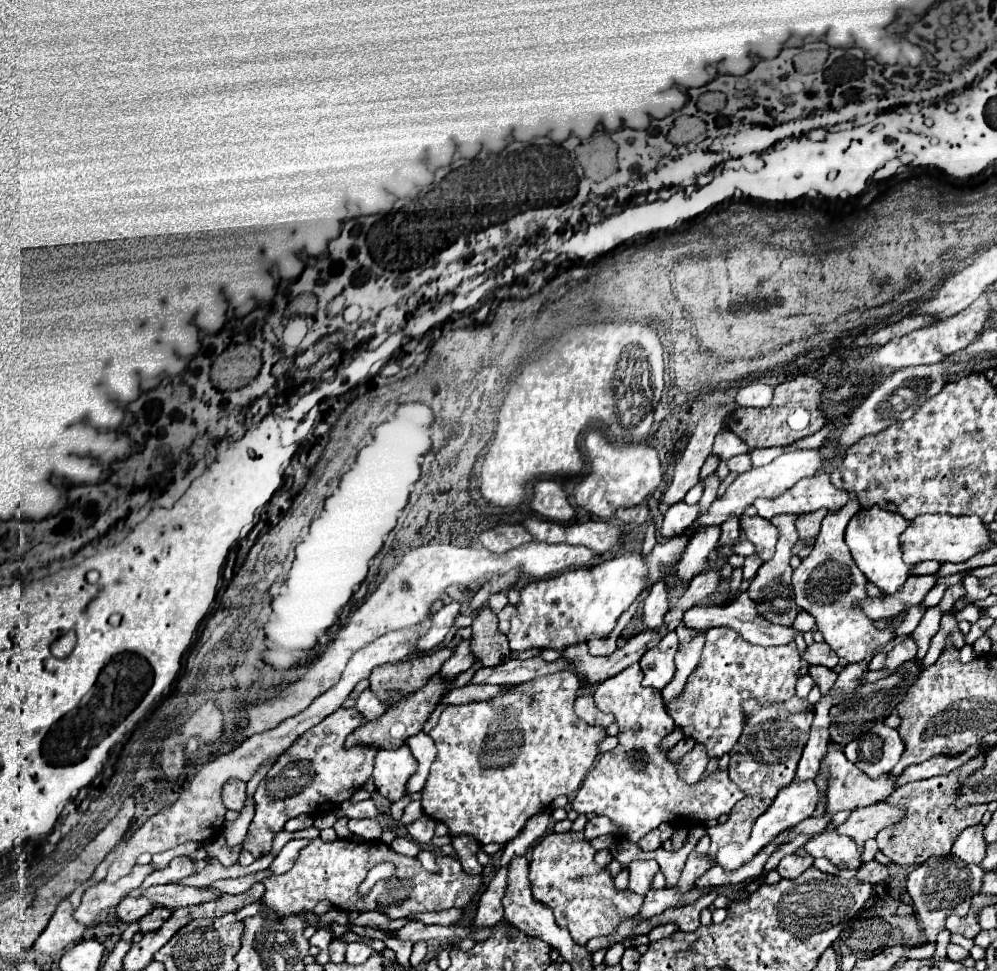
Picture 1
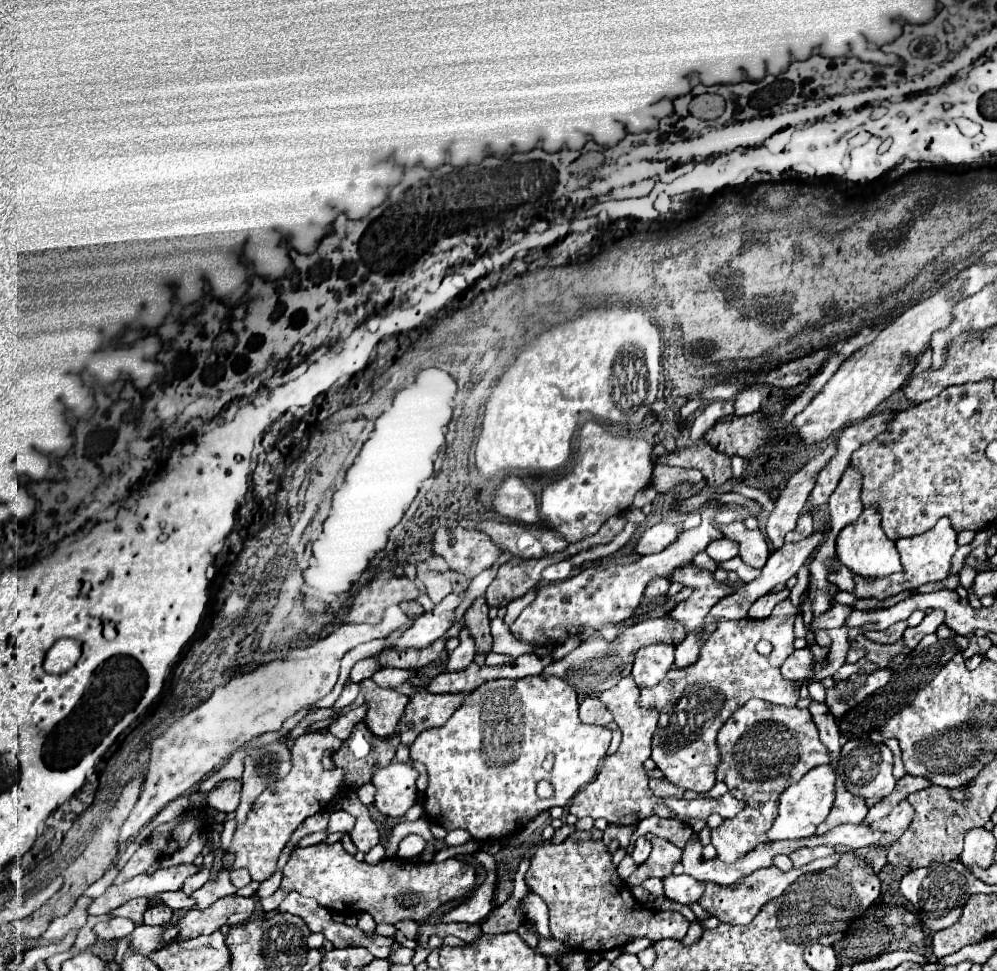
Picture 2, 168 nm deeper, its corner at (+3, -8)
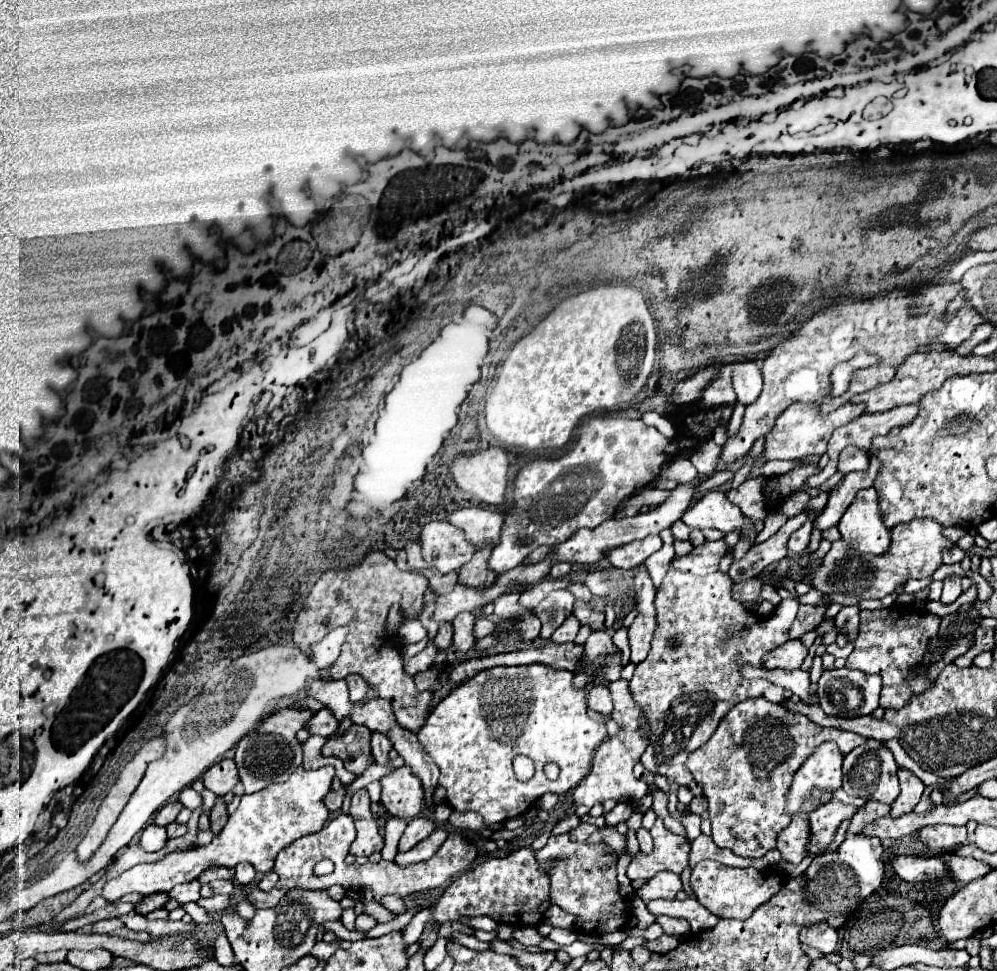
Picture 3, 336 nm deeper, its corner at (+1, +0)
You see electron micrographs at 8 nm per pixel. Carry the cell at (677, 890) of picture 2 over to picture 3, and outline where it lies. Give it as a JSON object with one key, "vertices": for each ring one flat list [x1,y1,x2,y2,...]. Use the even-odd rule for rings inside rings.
{"vertices":[[673,871,657,873,653,879,647,881,641,889,637,889,637,895,647,903,651,899,675,899,675,895,683,889,681,877]]}

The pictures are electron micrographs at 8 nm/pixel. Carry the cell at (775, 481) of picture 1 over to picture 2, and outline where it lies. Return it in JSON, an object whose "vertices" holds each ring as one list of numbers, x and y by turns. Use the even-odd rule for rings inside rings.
{"vertices":[[709,505,701,511,701,517,703,517,701,525,695,527,695,529,683,531,677,537,677,541,671,543,661,553,645,555,643,559,637,559,637,561,627,563,627,565,611,565,611,567,605,567,605,569,589,567,589,569,583,569,581,573,577,573,575,577,569,577,565,581,543,585,539,589,537,599,531,605,527,605,521,611,521,615,517,617,517,621,511,625,511,633,519,641,535,646,560,645,567,641,570,636,574,637,577,636,577,633,581,633,583,627,593,627,593,629,599,631,607,623,613,623,613,625,623,623,635,613,647,583,655,575,669,577,677,567,693,561,693,557,699,551,705,551,705,547,711,541,721,539,719,529,713,525,713,521,715,523,731,523,733,519,743,521,749,515,751,513,745,507,739,507,739,511,735,511,727,505,721,505,721,507]]}

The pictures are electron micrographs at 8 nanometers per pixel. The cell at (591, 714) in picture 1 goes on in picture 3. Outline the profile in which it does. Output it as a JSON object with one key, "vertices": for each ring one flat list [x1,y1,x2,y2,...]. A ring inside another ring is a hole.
{"vertices":[[595,685,587,691,587,705,589,709,601,711,601,713,611,713,613,711,613,701,611,701,611,693,607,687]]}

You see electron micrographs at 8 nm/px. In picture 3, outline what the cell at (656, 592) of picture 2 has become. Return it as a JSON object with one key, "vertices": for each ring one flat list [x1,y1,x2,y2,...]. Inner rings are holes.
{"vertices":[[671,529,661,531,659,537,663,539,663,547,661,547,657,553,653,553,653,555,645,561,645,567,647,567,651,579,653,579,653,583,655,583,657,587,661,585,661,581,663,581,663,577,665,577,665,573,667,573,667,569,669,569,673,557,675,557,675,549,673,549,673,541,675,541,675,539,673,539]]}

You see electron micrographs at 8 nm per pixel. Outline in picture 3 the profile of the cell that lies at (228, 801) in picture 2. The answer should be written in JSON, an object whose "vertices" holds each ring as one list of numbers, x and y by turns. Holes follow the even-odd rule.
{"vertices":[[223,759,217,765,213,765,203,775,203,783,209,791,213,791,217,797,223,797,225,793,233,791,239,783,239,773,233,759]]}

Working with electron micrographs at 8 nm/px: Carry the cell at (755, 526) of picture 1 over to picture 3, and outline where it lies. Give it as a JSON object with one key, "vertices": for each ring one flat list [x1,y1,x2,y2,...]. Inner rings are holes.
{"vertices":[[709,491,699,501,695,501,695,505,685,511,681,521,691,529,713,527,723,533,743,531,745,527,745,517,741,509,733,505,721,491]]}

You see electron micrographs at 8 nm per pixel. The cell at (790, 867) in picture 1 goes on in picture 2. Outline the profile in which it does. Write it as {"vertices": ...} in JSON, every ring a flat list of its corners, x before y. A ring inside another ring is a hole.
{"vertices":[[831,855,827,859,817,859,817,861,811,861,807,865,803,865,801,869,789,869,787,873,779,871,777,867,765,867,765,869,759,869,743,879,739,879,737,883,729,885,729,887,723,887,723,885,717,885,717,883,705,883,705,891,703,891,703,897,699,899,699,905,713,917,717,917,721,923,729,923,729,925,749,925,753,921,753,917,761,911,761,907,773,899,777,899,799,875,803,873,809,873,809,871,817,871,817,869,827,869,827,867,833,867,837,863,837,855]]}

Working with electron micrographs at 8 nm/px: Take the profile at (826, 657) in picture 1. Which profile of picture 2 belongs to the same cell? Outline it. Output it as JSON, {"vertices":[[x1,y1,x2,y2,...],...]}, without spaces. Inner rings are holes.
{"vertices":[[805,647,805,649,799,649,799,651,793,651,783,667,781,667,781,675,787,679,787,681,805,681,809,675,811,675,811,651]]}

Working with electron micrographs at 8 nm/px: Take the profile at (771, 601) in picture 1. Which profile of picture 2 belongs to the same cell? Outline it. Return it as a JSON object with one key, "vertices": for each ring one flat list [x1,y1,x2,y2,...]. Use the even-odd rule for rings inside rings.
{"vertices":[[831,441,817,457,805,463,803,469,799,469,787,485,781,489,777,497,777,507,767,519,767,539,769,543,779,549,785,541,785,535,795,529,795,523,799,519,799,511,803,509,803,503,807,501,809,493,815,487,815,479,821,473,821,469,831,461,831,457,837,453,837,441]]}

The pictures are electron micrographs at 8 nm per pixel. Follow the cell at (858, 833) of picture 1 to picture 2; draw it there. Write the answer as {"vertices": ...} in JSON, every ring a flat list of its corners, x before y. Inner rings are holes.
{"vertices":[[903,799,903,801,895,807,895,811,891,811,889,817,885,817,885,819,879,821,879,831,885,833,879,845,889,845,889,843,893,843,895,839,899,839,901,833,909,827,911,819,913,819,913,807,909,805,907,799]]}

